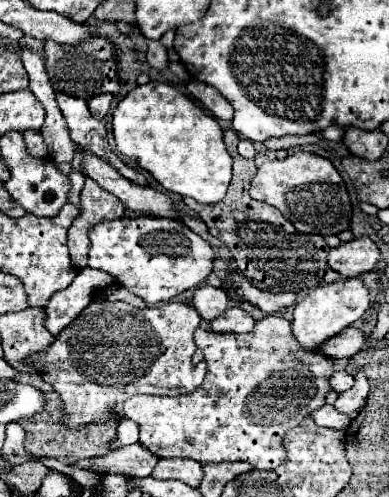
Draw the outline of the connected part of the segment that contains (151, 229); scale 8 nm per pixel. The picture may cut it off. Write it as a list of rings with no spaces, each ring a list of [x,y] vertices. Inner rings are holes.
[[[123,216],[119,220],[99,222],[89,230],[87,264],[111,274],[147,304],[157,304],[169,302],[183,290],[199,286],[213,270],[213,250],[177,218]]]

